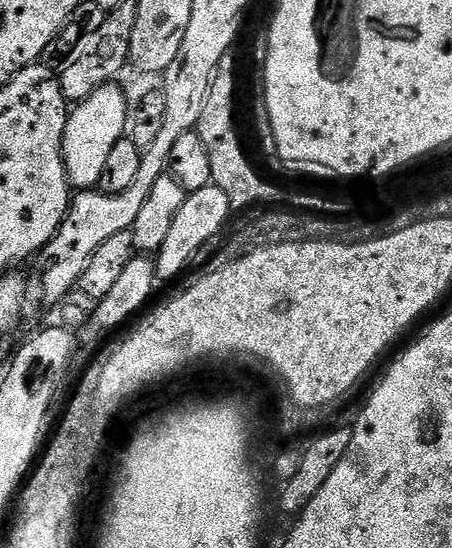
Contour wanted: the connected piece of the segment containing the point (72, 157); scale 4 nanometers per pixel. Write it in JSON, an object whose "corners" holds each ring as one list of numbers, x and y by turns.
{"corners":[[117,83,105,84,100,90,96,90,87,100,75,103,69,109,66,117,66,128,62,131,62,157,66,163,66,173,70,175,71,185,78,190,97,189,100,182,100,174,104,171,104,165,108,154,112,151,112,146,120,142,128,132,128,117,132,108,126,105,126,96,118,89]]}

